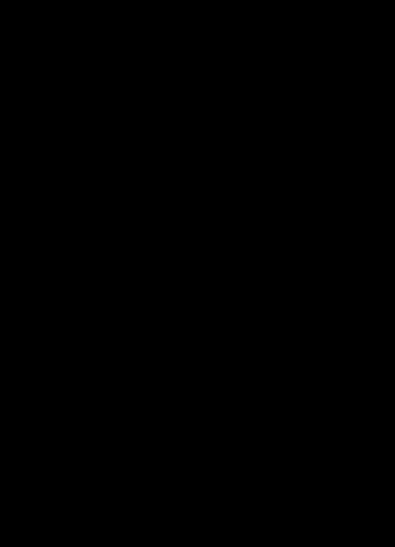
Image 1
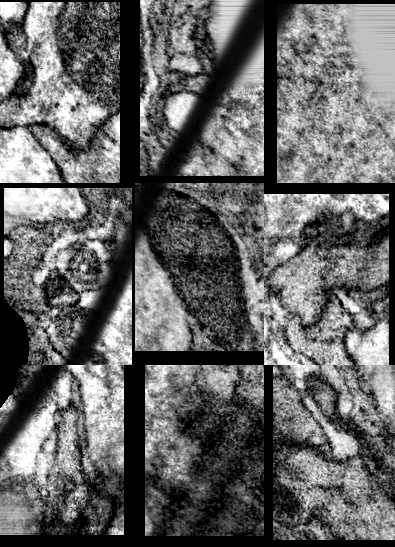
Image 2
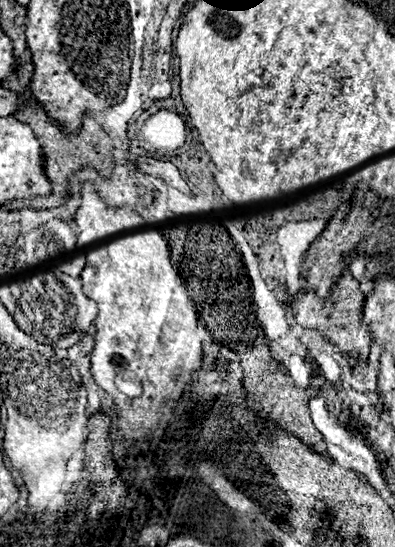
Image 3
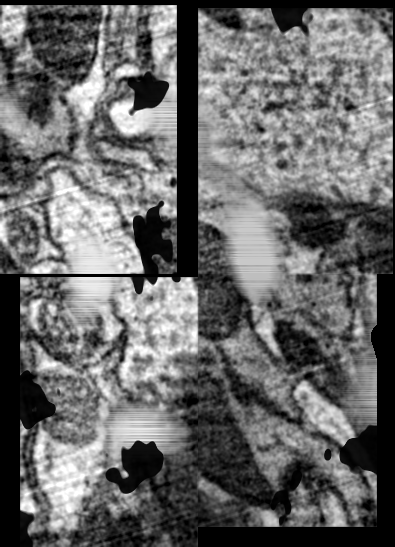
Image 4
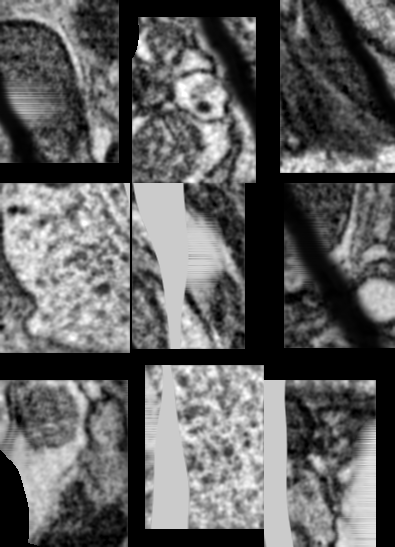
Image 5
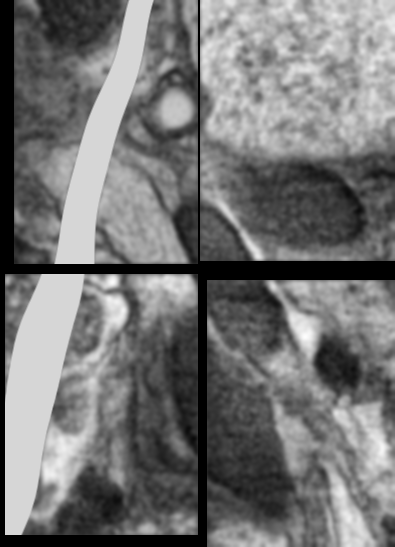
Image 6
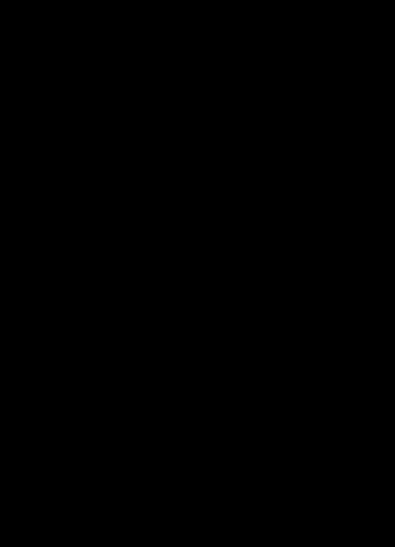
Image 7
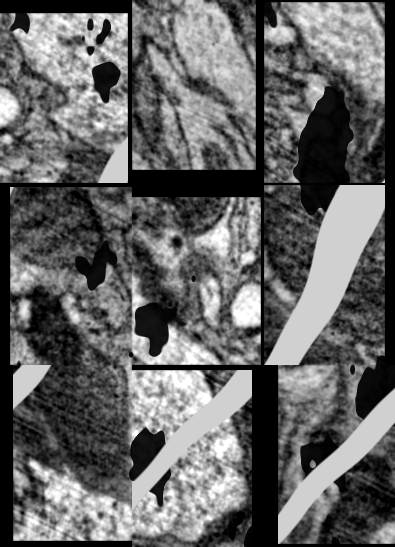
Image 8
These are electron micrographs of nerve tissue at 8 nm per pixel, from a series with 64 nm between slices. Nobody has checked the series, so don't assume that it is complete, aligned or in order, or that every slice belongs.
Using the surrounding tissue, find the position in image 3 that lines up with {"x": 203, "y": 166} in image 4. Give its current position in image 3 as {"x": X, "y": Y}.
{"x": 208, "y": 186}

